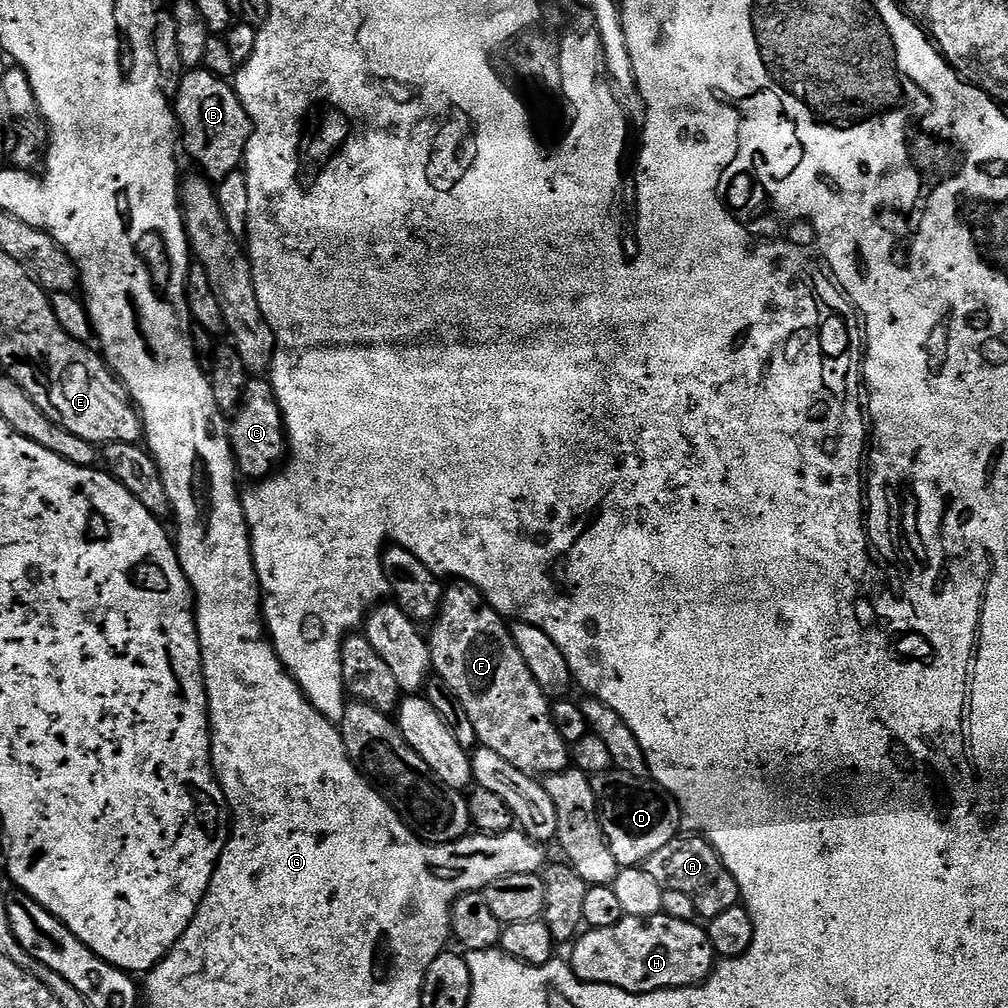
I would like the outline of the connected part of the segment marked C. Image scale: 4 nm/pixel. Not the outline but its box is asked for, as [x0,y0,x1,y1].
[228,379,288,482]

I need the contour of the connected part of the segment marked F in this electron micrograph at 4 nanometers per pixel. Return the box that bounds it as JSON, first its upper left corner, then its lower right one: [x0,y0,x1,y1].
[427,582,570,778]

